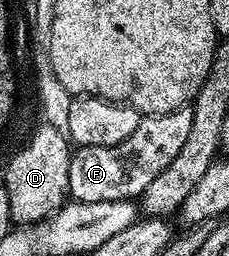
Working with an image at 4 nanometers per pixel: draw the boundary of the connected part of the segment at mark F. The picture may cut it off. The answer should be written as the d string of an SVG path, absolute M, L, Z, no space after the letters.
M183 105L172 113L156 113L144 116L137 123L137 131L113 147L76 148L69 163L69 194L76 201L105 203L106 201L130 201L142 198L145 187L173 163L177 151L189 139L193 127L191 105Z

